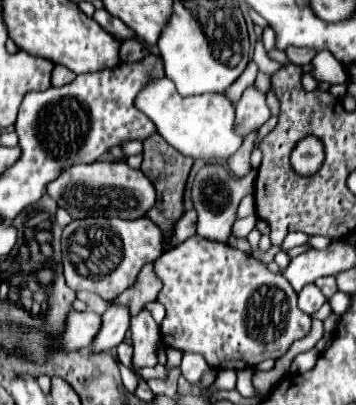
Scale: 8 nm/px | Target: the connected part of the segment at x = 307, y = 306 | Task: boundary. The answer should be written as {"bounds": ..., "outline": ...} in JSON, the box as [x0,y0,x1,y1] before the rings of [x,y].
{"bounds":[298,283,326,315],"outline":[[[308,283],[308,285],[298,293],[298,307],[300,307],[304,313],[308,313],[308,315],[316,313],[316,311],[324,305],[324,301],[326,301],[324,293],[322,293],[314,283]]]}

